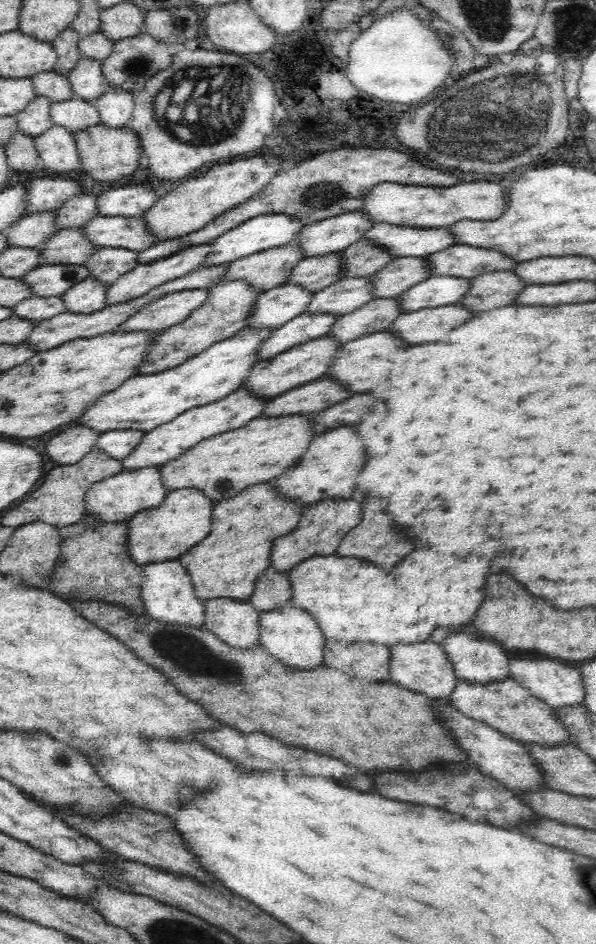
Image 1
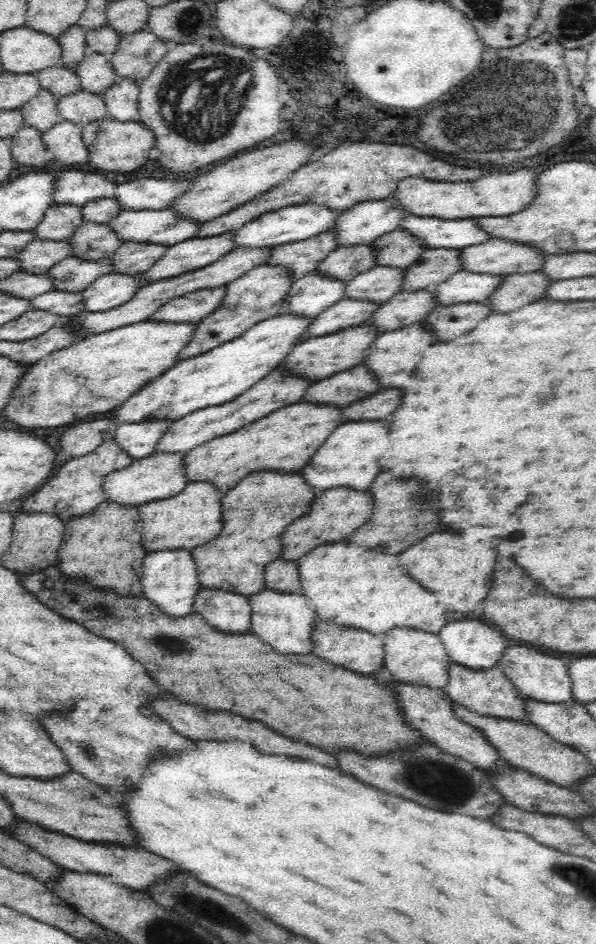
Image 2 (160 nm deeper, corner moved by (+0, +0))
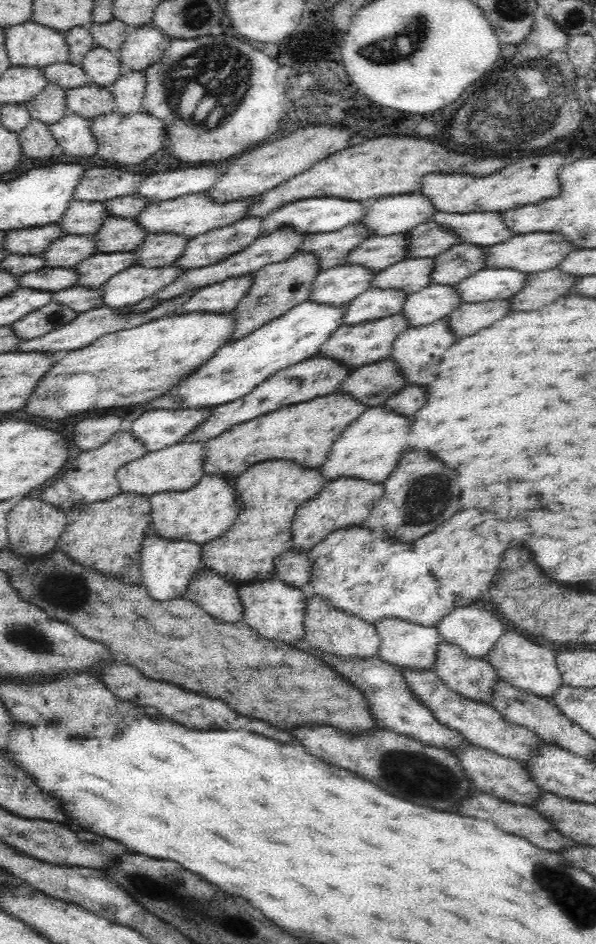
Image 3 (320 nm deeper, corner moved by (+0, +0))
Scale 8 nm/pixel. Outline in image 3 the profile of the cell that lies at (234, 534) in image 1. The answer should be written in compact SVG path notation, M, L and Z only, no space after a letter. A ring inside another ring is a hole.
M271 459L252 466L240 474L234 484L242 508L238 522L220 538L202 545L202 565L237 585L272 579L276 558L293 549L290 528L300 502L314 498L325 485L326 478L318 470L304 468L287 459Z

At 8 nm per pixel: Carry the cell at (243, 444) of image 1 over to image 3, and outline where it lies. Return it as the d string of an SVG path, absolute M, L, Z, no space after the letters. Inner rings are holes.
M330 394L324 398L316 398L310 402L302 402L296 406L280 407L272 414L264 414L258 418L235 424L205 442L204 472L206 475L221 475L232 480L236 472L244 472L254 464L271 459L287 459L293 462L316 468L326 462L326 456L334 444L334 440L352 424L366 406L356 402L346 394Z

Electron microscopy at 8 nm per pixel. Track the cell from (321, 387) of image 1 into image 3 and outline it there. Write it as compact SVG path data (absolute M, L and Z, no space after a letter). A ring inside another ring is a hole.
M384 359L352 371L340 390L366 406L380 406L406 388L408 382L400 372L392 359Z

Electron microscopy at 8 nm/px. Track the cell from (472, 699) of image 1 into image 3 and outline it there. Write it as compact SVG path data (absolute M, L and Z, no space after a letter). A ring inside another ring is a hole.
M443 637L440 638L436 646L436 660L432 670L438 673L438 676L444 680L446 686L454 692L478 702L489 704L492 700L492 689L497 684L497 674L494 667L486 658L474 658L466 654L460 647L450 644Z

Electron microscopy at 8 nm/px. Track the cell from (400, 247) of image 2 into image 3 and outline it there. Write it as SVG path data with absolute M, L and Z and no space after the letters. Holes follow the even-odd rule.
M432 220L409 230L407 237L409 258L435 257L462 242L459 234L446 224L437 224Z

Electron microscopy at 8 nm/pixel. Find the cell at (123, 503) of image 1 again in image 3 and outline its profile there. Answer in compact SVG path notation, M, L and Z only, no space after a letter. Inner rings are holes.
M182 441L168 448L149 452L132 462L121 466L115 477L122 492L147 494L151 496L162 490L188 490L206 475L204 472L205 442Z

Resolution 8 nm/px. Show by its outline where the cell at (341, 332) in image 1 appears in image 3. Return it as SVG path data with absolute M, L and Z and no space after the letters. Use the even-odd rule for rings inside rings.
M432 283L408 295L401 312L410 326L418 328L448 317L462 303L456 285Z

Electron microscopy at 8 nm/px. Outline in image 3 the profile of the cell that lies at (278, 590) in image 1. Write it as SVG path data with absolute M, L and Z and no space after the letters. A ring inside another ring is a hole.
M291 549L275 560L275 577L290 586L300 588L310 582L312 576L312 561L308 559L310 552Z

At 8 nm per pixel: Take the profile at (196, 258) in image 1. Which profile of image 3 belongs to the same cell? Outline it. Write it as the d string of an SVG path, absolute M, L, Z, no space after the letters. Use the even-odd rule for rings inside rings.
M248 217L189 240L184 252L174 263L180 268L202 268L223 261L244 250L263 235L264 218Z

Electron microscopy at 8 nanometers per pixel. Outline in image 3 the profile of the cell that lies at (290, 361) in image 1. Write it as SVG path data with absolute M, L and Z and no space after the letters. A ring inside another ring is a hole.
M402 312L373 321L352 325L344 324L334 335L330 336L318 353L329 356L347 368L355 370L358 367L390 358L394 341L409 328L410 324Z

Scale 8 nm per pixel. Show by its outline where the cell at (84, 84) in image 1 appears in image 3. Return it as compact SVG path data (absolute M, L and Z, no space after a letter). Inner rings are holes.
M94 46L89 50L80 66L90 77L90 82L102 88L109 88L125 71L118 52L103 46Z

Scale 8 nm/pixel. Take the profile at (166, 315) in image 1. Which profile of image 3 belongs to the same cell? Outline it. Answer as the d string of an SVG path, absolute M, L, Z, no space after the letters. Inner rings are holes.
M255 273L244 276L234 276L207 287L202 287L186 304L183 304L175 314L184 312L231 312L248 294Z

